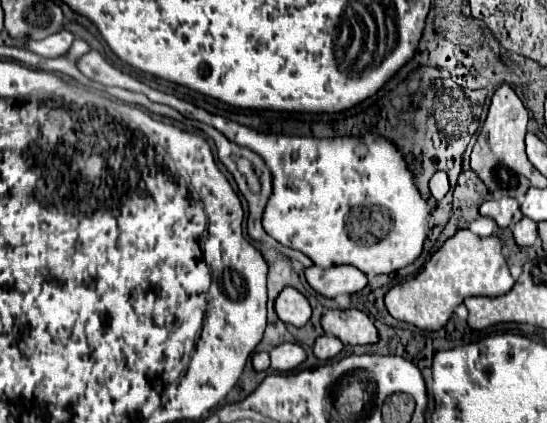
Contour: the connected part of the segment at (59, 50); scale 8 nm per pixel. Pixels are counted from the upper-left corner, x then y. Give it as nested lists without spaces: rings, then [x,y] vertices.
[[[61,30],[45,40],[39,40],[39,42],[33,42],[33,40],[27,40],[27,48],[39,56],[45,56],[45,58],[57,58],[57,56],[65,56],[67,50],[71,48],[71,42],[73,42],[73,34],[67,32],[67,30]]]

